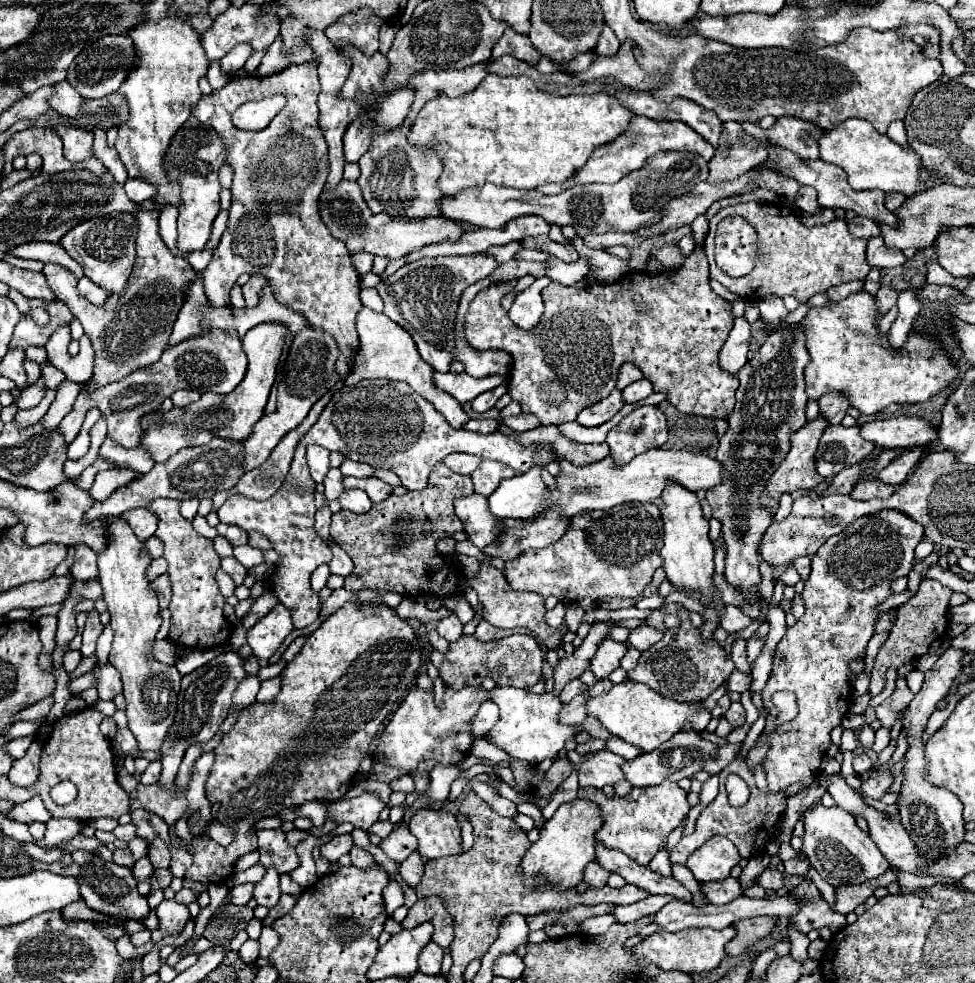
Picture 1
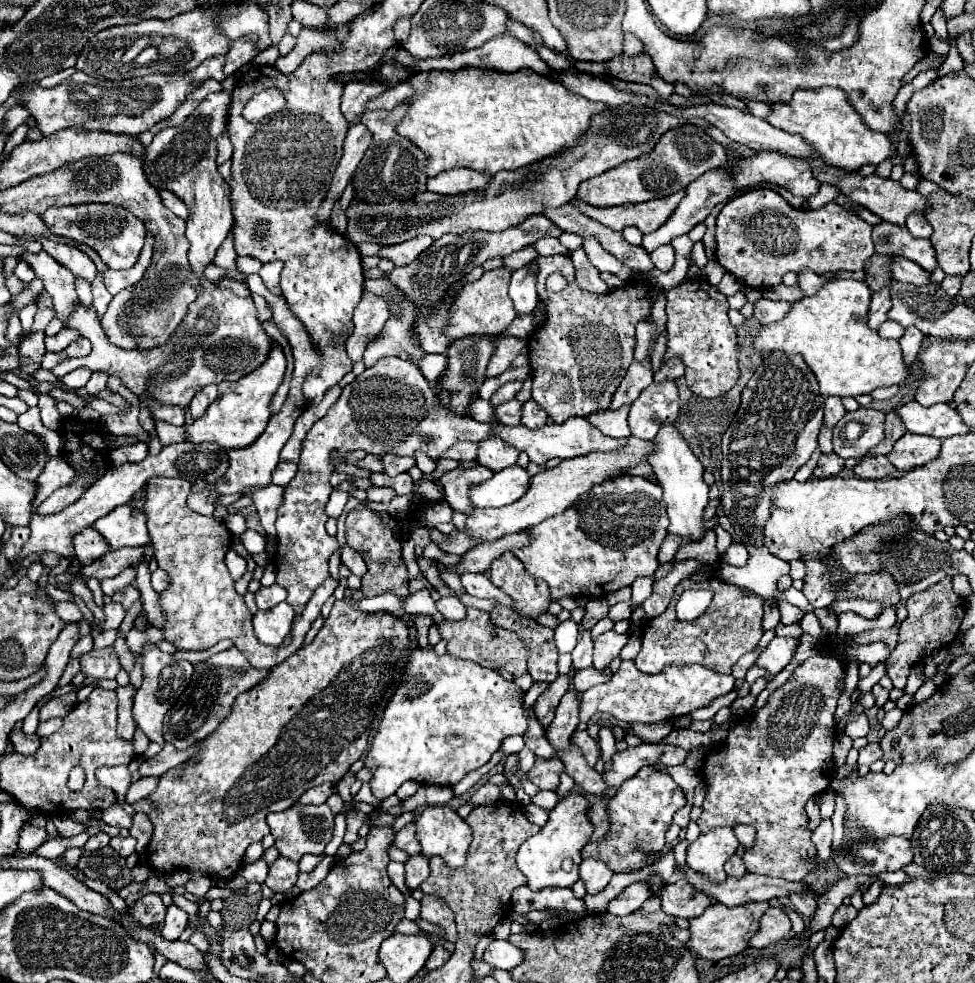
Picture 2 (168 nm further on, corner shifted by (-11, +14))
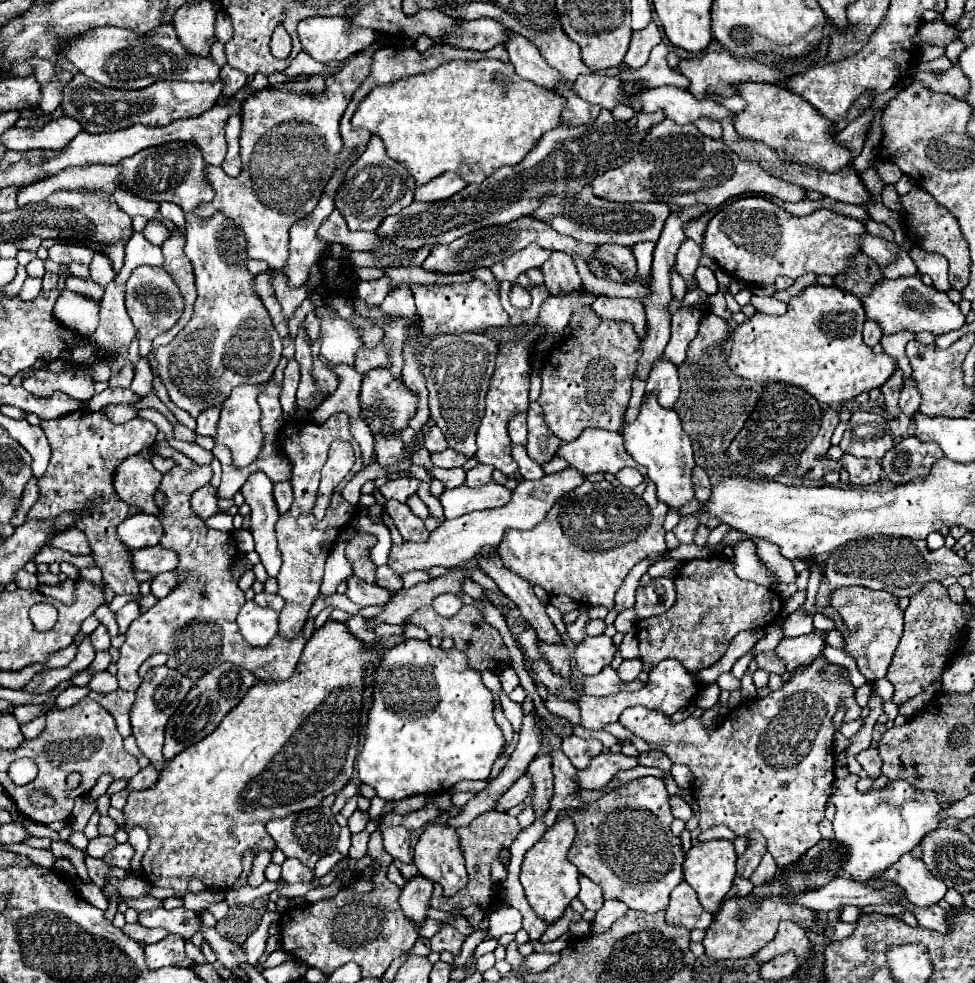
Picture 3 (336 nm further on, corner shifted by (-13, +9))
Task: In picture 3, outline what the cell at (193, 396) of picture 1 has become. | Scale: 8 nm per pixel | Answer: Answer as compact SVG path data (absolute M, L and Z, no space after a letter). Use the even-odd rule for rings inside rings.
M211 407L203 411L197 419L197 435L203 437L215 437L215 427L219 421L219 407Z

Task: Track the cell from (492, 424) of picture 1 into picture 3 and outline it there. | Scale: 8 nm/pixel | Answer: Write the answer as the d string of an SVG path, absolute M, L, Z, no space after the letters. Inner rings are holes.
M515 415L509 423L509 437L513 445L525 445L527 443L527 415Z

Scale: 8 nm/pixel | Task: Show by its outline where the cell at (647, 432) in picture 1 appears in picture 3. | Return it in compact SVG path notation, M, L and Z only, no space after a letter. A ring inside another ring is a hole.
M659 357L653 365L653 371L647 377L647 395L657 393L657 399L663 407L673 407L677 397L679 397L679 377L677 377L677 367Z

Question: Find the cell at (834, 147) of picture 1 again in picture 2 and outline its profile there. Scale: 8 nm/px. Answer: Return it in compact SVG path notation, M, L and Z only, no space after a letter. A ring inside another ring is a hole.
M821 88L821 90L797 90L789 104L771 104L773 112L767 122L775 128L781 128L791 134L801 134L809 144L813 144L825 162L855 172L863 164L881 164L895 156L895 148L887 134L869 130L861 114L853 110L849 98L839 88Z

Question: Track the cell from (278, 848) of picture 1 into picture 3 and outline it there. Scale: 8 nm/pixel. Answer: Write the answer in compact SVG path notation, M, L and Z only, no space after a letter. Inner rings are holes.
M313 807L307 811L293 813L285 819L269 821L267 833L275 839L277 849L281 849L285 853L285 857L297 857L297 859L301 859L303 865L307 865L309 869L315 869L315 865L321 857L335 851L337 837L339 837L339 825L329 807Z

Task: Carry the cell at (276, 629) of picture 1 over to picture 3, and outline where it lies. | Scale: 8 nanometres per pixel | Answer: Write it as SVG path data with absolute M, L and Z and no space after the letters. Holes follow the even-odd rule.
M247 601L239 611L237 625L243 639L251 647L265 647L277 635L279 613L271 609L263 609L255 605L255 601Z

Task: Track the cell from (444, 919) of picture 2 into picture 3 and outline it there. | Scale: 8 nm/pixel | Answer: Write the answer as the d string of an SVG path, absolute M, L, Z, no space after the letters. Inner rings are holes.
M445 925L437 935L431 937L431 949L433 949L435 953L449 951L449 953L453 953L453 955L459 955L463 941L465 941L465 935L461 935L455 927Z

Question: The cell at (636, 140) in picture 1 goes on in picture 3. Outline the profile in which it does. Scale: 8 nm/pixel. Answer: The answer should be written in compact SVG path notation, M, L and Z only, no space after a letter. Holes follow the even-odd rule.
M601 111L601 115L589 123L589 125L581 125L581 127L555 127L549 133L543 135L543 139L539 139L539 143L535 143L535 147L529 151L529 155L517 163L515 167L501 167L497 169L491 177L487 177L483 183L479 185L467 185L463 191L459 191L457 195L445 199L445 201L433 201L433 203L411 203L409 207L405 207L401 213L397 215L389 215L381 227L377 229L377 235L381 237L389 237L395 245L399 247L407 247L407 249L419 249L423 245L433 247L437 243L451 243L461 235L467 235L475 229L487 227L487 225L505 225L511 219L523 217L533 213L539 207L539 193L577 193L581 191L585 185L589 185L589 181L609 169L615 169L623 163L627 163L629 159L633 159L637 155L637 145L641 143L641 139L647 135L647 131L637 131L637 127L631 127L627 121L615 121L611 111Z

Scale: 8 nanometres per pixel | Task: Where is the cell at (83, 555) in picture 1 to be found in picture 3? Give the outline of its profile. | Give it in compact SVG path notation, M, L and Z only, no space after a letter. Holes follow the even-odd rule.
M71 527L67 531L57 531L51 537L51 543L47 543L47 545L63 549L63 551L69 551L73 555L91 555L91 547L89 547L87 537L75 527Z

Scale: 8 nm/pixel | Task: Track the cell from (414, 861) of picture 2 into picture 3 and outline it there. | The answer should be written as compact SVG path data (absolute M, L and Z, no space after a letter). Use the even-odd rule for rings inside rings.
M421 875L413 877L407 881L403 887L403 893L399 897L399 905L407 919L419 929L421 923L427 919L427 911L431 907L431 893L433 893L433 883L429 879L423 879Z

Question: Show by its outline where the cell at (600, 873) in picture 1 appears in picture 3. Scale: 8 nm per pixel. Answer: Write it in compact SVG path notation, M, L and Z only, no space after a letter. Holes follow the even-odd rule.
M579 877L581 883L581 891L579 891L579 901L585 905L585 909L589 911L599 911L603 907L603 893L601 887L595 885L591 879L587 877Z

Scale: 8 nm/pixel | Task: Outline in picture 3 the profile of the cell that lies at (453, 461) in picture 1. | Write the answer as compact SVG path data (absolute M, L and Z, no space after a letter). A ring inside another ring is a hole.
M445 449L439 453L431 455L431 461L435 467L443 467L443 469L451 469L451 467L463 467L467 463L467 457L453 451L453 449Z

